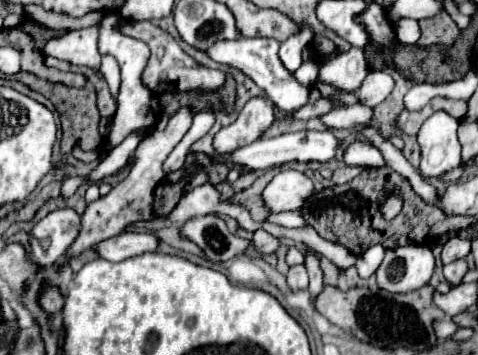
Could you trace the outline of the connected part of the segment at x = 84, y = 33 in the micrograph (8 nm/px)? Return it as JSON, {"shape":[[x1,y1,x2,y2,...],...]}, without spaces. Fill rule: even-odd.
{"shape":[[98,26,66,32,64,36,48,40,44,54,66,60,72,65,99,70,102,56,98,52]]}

